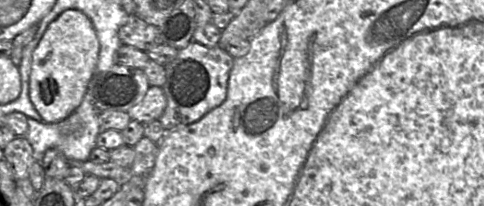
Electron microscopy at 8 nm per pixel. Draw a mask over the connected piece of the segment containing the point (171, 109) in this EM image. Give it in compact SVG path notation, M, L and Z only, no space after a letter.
M191 41L179 49L177 57L164 65L166 81L162 86L167 99L166 108L158 119L166 131L200 120L206 113L224 102L234 58L222 47L206 47Z

